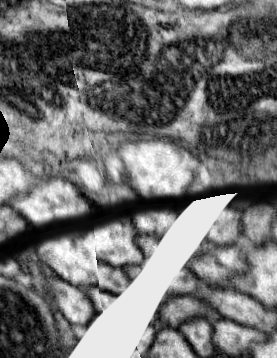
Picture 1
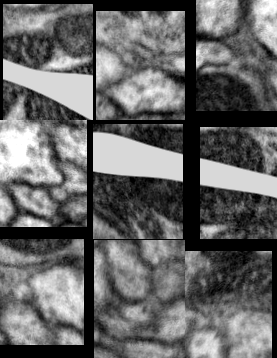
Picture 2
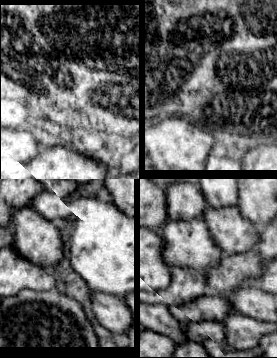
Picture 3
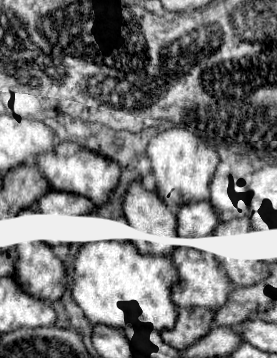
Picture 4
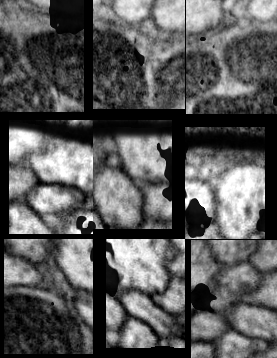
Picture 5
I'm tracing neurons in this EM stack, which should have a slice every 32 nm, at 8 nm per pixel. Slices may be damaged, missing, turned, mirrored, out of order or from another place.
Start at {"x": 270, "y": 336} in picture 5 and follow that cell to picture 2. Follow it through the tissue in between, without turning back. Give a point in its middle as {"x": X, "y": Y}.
{"x": 143, "y": 353}

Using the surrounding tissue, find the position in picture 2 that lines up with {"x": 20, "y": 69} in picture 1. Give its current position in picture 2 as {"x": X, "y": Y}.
{"x": 114, "y": 190}

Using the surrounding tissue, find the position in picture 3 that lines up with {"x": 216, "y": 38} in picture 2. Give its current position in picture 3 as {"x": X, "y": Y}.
{"x": 34, "y": 263}

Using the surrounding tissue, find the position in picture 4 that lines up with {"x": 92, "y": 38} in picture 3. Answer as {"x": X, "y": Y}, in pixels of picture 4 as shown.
{"x": 86, "y": 32}

